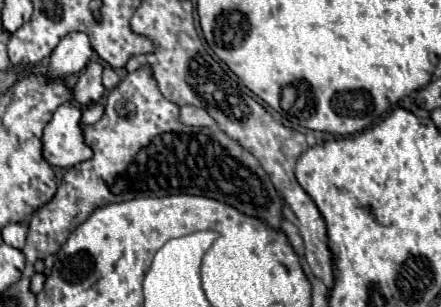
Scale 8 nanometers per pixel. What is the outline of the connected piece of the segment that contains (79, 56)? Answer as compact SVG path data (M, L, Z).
M80 31L68 33L50 55L48 77L54 79L54 77L68 77L72 73L78 73L88 65L90 55L92 55L92 45L88 35Z

